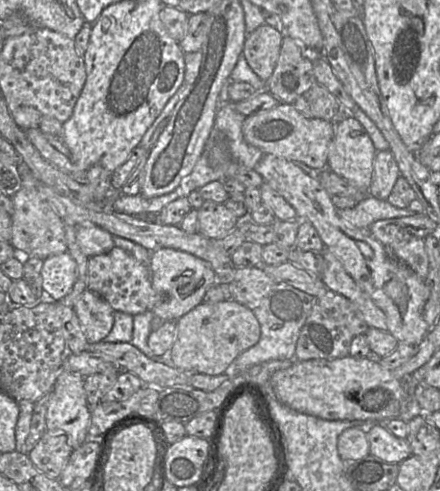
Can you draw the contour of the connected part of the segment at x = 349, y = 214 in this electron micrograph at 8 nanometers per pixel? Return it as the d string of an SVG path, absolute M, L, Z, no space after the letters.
M372 195L359 201L353 208L338 209L337 212L343 220L361 229L368 229L372 223L378 220L416 214L408 208L398 208L388 203L387 200L380 200Z

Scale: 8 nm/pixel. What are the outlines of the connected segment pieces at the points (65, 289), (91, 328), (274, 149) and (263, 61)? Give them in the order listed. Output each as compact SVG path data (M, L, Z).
M68 252L43 260L42 288L49 300L61 300L73 288L77 279L77 264Z
M85 289L73 309L89 343L101 342L110 333L114 324L115 310L97 294Z
M279 102L269 110L246 117L242 131L246 142L258 148L263 154L271 154L292 162L300 161L313 169L321 170L327 167L334 122L308 118L292 104Z
M278 24L260 25L248 34L242 56L257 76L267 81L279 58L284 34Z

